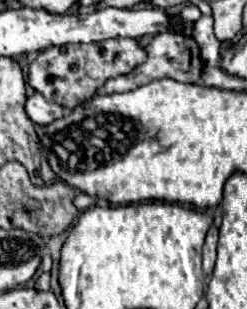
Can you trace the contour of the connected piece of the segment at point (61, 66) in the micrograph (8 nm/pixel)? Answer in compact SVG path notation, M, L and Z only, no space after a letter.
M105 39L99 43L69 43L41 51L29 65L29 85L47 101L65 109L75 109L99 95L103 83L111 77L127 75L147 61L147 51L139 39Z

